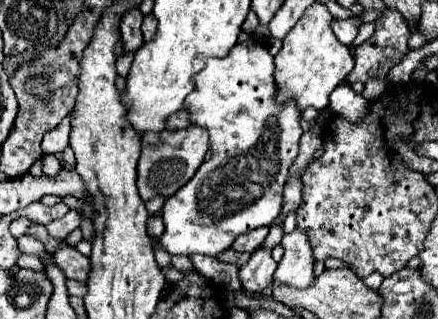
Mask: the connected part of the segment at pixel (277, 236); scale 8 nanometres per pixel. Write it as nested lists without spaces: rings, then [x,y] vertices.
[[[274,225],[274,227],[270,227],[270,233],[268,233],[268,237],[264,239],[262,247],[266,247],[266,249],[274,249],[276,245],[280,245],[280,241],[282,241],[282,235],[284,235],[284,231],[282,231],[282,225]]]

